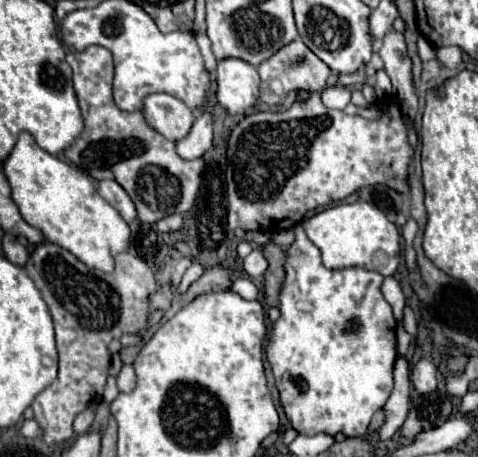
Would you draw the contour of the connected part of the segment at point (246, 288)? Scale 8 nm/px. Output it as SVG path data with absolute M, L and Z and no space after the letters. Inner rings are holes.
M235 279L233 285L231 285L231 289L235 293L239 293L243 299L249 299L249 301L253 301L253 299L259 297L259 287L251 279Z

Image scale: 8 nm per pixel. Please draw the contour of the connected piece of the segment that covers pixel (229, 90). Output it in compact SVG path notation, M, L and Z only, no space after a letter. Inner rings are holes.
M239 59L219 61L217 99L231 115L243 115L259 99L259 73L253 65Z

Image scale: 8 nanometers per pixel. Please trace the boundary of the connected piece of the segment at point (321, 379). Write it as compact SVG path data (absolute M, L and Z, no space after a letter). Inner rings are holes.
M301 225L293 227L295 243L287 249L285 281L281 289L281 317L273 325L267 345L267 359L273 369L281 405L291 425L303 435L345 433L363 435L377 409L383 407L393 389L395 319L381 295L383 277L367 269L331 271L321 263L321 251L307 239Z

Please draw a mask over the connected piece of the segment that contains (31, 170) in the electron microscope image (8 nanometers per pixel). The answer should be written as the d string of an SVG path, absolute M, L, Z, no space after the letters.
M29 133L19 135L15 149L3 163L3 173L11 183L13 201L23 219L39 229L47 241L71 251L89 269L111 273L115 257L133 243L129 225L97 193L93 179L67 161L43 151Z

